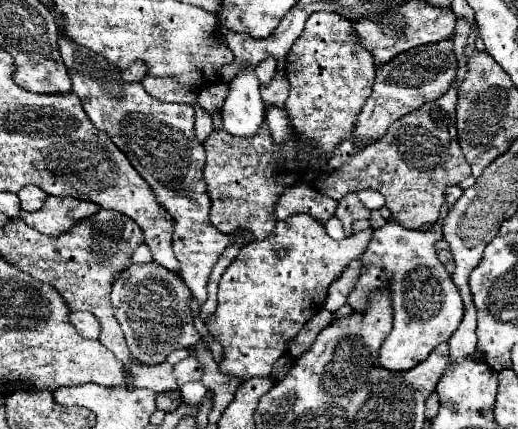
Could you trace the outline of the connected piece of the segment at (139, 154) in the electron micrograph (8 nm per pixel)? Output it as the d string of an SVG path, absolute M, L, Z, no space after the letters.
M63 25L59 27L59 53L69 69L73 93L81 99L91 123L107 133L127 155L133 167L147 179L159 203L163 203L173 217L173 251L181 265L181 275L195 301L203 305L207 301L207 279L215 263L227 245L239 241L235 241L233 235L221 233L209 221L211 201L203 179L205 149L195 139L195 107L189 103L163 103L153 99L141 83L123 83L117 67L105 63L105 59L91 49L79 47L75 41L67 39Z

